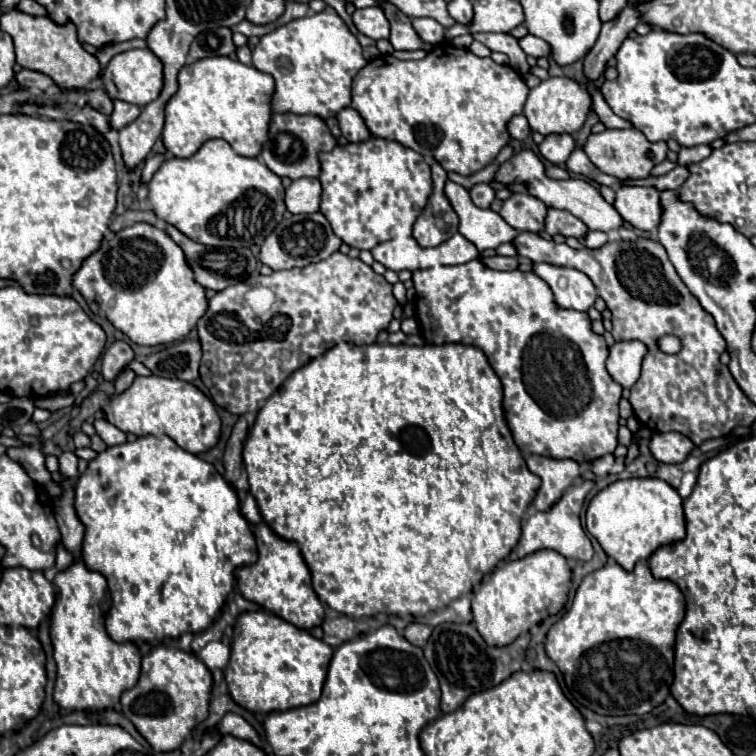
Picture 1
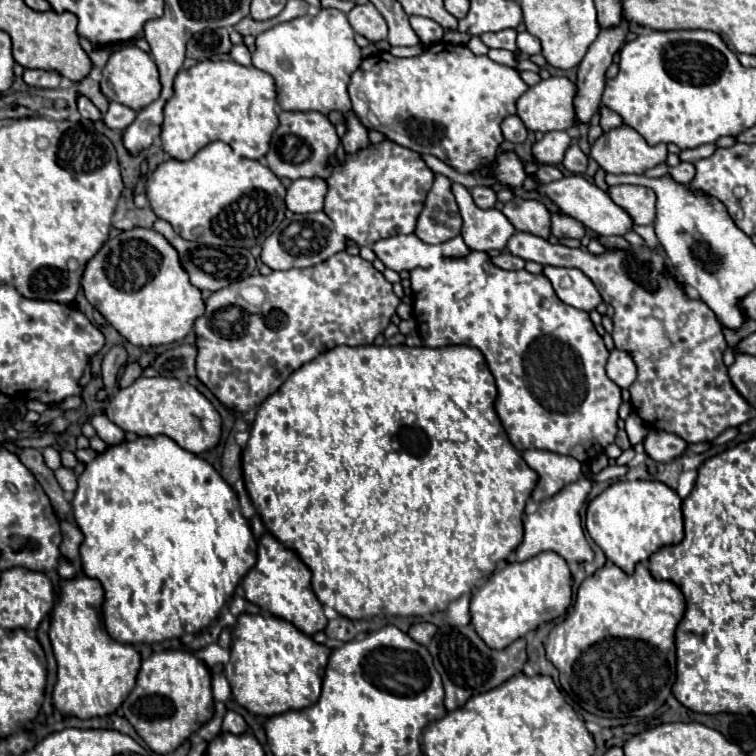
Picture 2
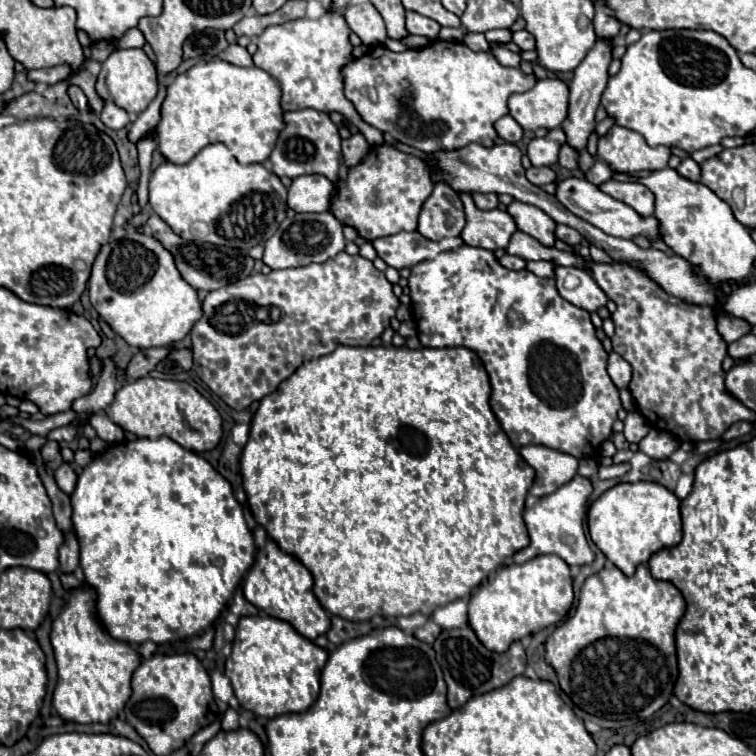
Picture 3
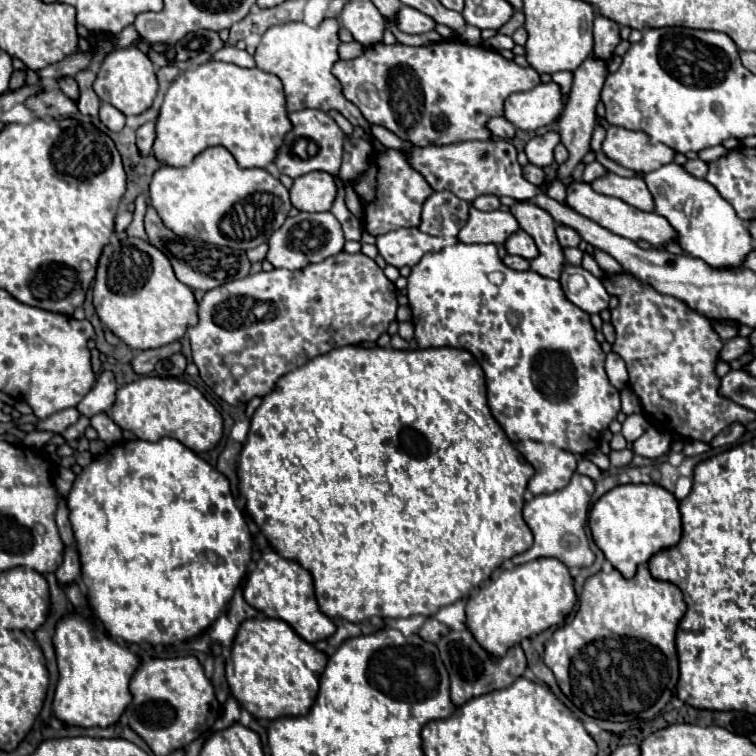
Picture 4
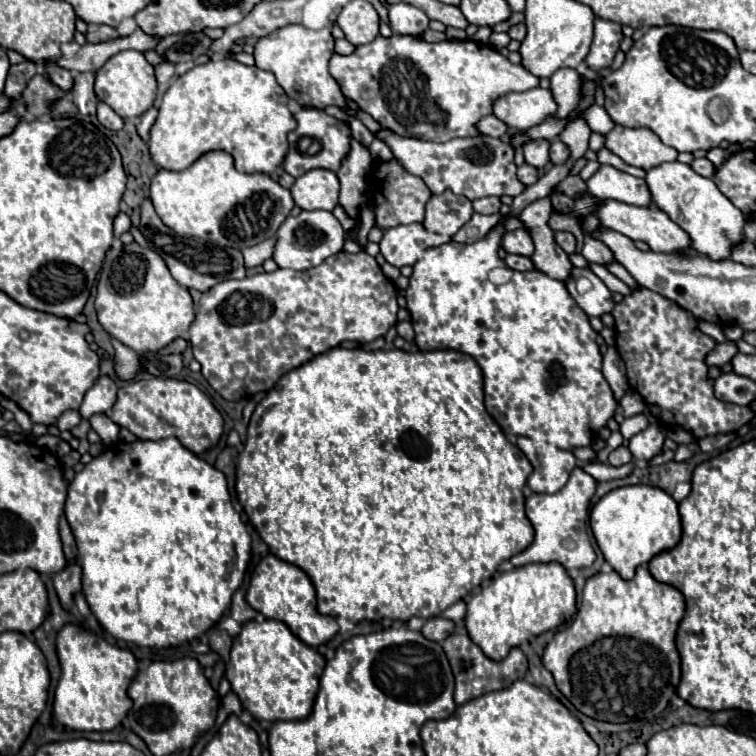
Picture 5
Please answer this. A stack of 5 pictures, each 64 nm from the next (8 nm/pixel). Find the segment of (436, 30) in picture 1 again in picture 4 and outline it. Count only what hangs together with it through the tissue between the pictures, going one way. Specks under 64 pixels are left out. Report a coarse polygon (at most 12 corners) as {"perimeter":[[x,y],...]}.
{"perimeter":[[404,6],[398,12],[398,30],[424,34],[436,22]]}

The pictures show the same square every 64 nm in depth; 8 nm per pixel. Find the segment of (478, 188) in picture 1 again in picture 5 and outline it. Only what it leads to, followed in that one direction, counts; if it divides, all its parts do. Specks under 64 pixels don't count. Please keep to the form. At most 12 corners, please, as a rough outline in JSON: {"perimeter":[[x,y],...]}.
{"perimeter":[[478,198],[472,202],[480,214],[494,214],[500,210],[500,198]]}

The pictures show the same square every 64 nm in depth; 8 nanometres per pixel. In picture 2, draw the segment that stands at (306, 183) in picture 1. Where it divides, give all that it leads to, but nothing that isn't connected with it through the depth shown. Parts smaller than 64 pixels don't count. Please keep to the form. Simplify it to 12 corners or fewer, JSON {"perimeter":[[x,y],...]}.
{"perimeter":[[298,178],[290,184],[290,212],[320,212],[326,196],[322,178]]}

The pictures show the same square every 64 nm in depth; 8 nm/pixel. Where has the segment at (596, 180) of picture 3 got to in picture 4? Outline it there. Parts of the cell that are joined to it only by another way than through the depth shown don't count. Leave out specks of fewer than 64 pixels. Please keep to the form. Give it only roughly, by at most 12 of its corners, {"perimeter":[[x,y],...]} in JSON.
{"perimeter":[[600,162],[588,164],[584,170],[584,180],[592,180],[606,176],[606,170]]}

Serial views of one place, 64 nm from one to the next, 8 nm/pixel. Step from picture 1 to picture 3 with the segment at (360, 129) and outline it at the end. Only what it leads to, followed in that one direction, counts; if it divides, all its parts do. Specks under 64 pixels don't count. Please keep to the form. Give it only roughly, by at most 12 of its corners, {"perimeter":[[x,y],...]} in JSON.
{"perimeter":[[362,132],[342,140],[346,166],[358,164],[370,150]]}

